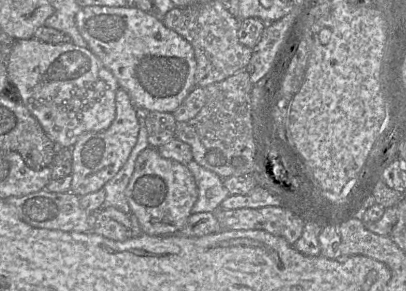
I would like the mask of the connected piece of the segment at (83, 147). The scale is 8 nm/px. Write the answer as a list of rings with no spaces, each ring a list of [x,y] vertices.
[[[119,88],[116,92],[116,116],[111,125],[100,132],[82,134],[71,148],[73,157],[71,192],[81,197],[98,191],[118,173],[138,140],[140,112],[128,93]]]

